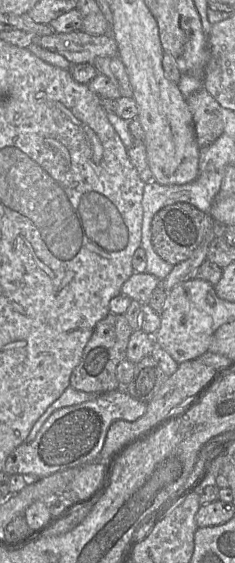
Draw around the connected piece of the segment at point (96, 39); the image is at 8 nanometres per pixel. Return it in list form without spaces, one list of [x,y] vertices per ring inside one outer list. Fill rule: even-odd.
[[[52,33],[36,37],[33,44],[62,55],[72,64],[91,64],[98,57],[118,56],[118,45],[112,34]]]

